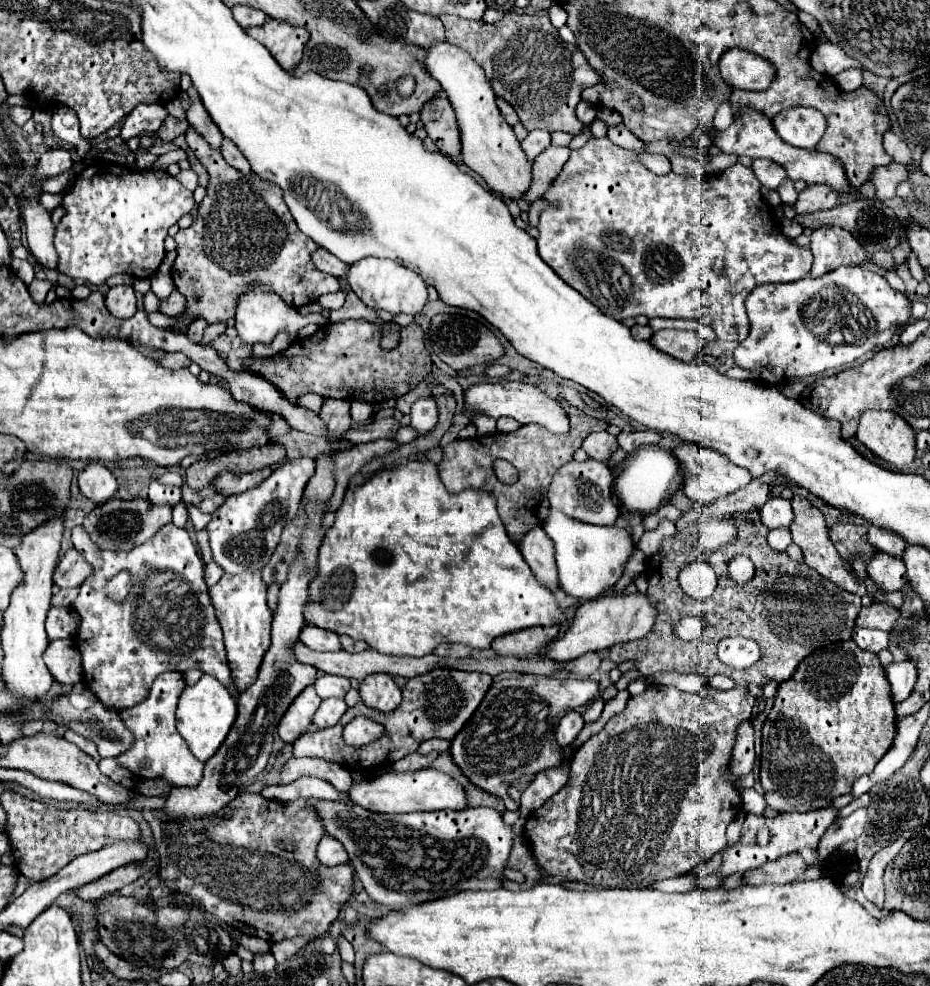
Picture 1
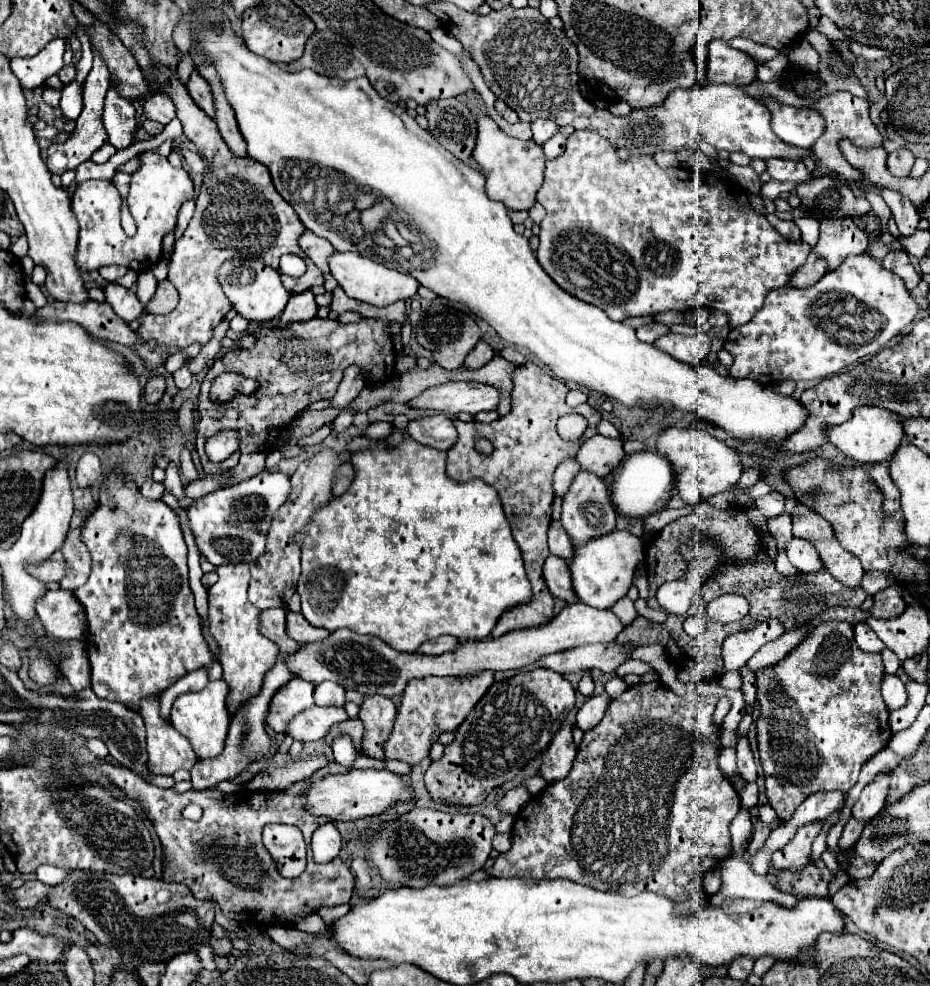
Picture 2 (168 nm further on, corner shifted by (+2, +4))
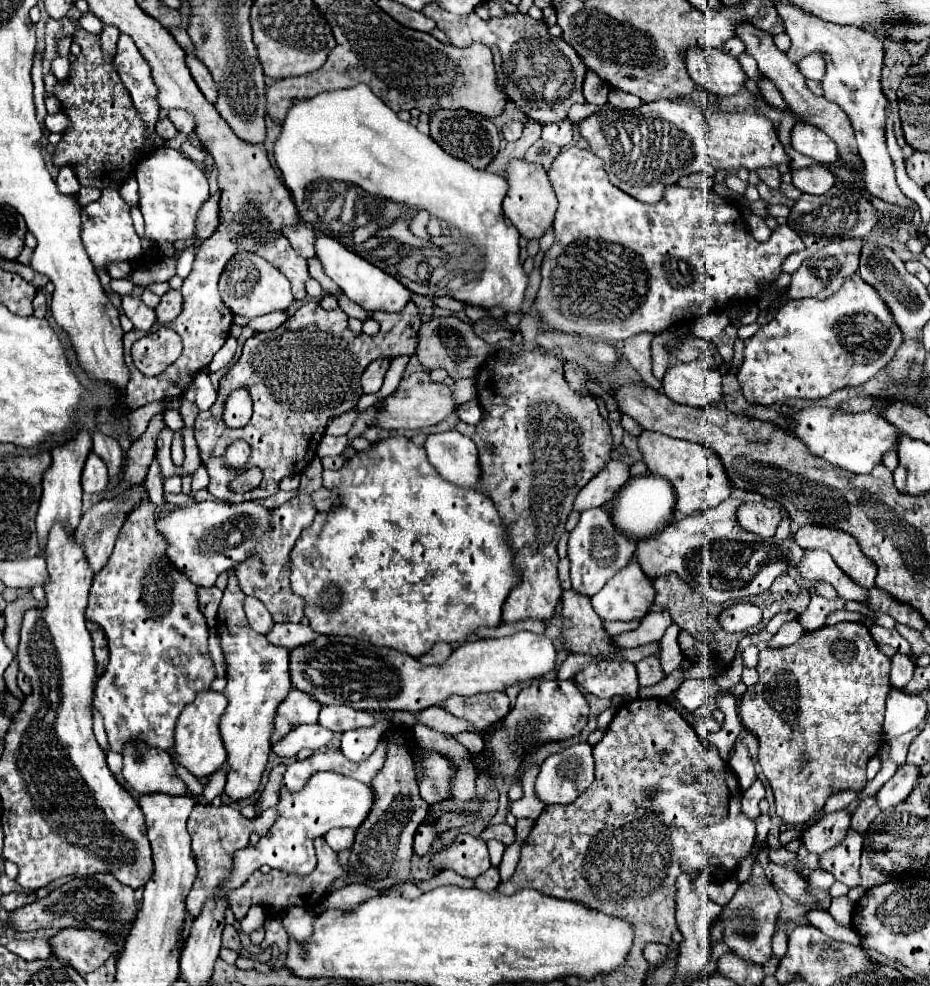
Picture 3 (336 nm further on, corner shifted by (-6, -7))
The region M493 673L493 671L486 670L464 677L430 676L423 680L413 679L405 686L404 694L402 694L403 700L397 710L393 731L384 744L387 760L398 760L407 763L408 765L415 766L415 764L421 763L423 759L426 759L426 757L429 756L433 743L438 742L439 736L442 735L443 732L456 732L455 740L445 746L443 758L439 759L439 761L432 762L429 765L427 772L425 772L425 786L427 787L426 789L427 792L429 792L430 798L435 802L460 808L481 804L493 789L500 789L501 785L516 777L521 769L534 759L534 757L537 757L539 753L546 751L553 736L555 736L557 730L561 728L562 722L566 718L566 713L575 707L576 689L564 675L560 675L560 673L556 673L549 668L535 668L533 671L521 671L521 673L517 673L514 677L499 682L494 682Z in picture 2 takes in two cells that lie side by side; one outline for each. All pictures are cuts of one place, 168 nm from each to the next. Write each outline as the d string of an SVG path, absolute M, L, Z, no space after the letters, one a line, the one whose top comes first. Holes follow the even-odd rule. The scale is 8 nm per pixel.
M549 668L521 671L510 679L494 682L487 694L475 705L456 729L455 740L445 746L443 758L432 762L425 772L425 786L435 802L455 807L481 804L493 789L511 781L539 753L546 751L562 726L566 713L575 707L576 689L564 675Z
M486 670L464 677L430 676L407 683L393 731L384 744L386 759L412 766L426 759L439 736L443 732L456 732L475 705L487 694L487 690L494 685L493 673Z

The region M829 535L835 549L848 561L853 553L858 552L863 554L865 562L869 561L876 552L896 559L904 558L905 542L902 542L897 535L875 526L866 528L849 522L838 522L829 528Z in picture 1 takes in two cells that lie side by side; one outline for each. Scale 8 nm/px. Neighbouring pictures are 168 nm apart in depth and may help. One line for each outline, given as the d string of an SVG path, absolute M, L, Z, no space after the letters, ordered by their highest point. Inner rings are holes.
M838 522L829 528L829 535L835 549L843 559L848 561L853 553L863 554L865 562L869 561L876 553L876 550L869 546L869 543L866 543L865 526Z
M869 526L866 528L866 543L869 543L869 546L873 547L878 554L890 555L896 559L904 558L905 542L902 542L897 535L880 530L878 527Z

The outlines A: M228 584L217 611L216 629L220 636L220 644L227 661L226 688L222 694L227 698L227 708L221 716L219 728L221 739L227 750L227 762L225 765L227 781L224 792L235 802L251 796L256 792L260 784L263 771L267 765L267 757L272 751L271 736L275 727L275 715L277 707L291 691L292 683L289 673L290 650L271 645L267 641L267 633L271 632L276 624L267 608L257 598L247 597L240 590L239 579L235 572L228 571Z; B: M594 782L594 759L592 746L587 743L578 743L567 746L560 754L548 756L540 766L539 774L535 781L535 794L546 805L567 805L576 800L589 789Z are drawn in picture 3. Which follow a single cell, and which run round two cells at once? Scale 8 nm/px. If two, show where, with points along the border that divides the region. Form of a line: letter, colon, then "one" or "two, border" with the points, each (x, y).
A: two, border (247, 597), (243, 602), (243, 611), (247, 621), (257, 632), (265, 636)
B: one

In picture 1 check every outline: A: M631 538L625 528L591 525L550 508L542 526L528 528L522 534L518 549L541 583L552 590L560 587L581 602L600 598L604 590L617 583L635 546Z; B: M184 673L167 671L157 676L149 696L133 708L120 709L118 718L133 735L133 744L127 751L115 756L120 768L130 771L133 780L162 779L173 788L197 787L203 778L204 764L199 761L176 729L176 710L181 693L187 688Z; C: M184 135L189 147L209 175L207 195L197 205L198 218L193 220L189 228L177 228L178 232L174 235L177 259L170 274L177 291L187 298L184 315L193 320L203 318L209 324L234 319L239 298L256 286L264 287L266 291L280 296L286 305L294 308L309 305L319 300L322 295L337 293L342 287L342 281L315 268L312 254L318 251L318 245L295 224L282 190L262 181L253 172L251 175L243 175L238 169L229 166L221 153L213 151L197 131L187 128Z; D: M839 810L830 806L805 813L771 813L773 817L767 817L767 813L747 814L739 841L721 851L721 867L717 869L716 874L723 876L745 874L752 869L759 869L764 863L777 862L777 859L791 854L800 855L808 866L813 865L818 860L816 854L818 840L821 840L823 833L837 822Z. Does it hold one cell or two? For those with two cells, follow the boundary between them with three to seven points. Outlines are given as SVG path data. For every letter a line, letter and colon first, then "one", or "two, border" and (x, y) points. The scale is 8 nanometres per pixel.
A: two, border (542, 526), (542, 530), (553, 544), (553, 561), (557, 571), (557, 583), (560, 586)
B: one
C: one
D: one

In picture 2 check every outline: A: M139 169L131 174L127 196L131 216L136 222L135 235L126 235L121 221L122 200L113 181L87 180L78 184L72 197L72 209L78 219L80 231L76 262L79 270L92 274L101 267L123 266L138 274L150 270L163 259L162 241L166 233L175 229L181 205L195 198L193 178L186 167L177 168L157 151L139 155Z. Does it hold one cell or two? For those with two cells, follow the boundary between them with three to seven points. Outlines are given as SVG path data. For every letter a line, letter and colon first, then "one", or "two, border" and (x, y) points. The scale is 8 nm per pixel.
A: one

